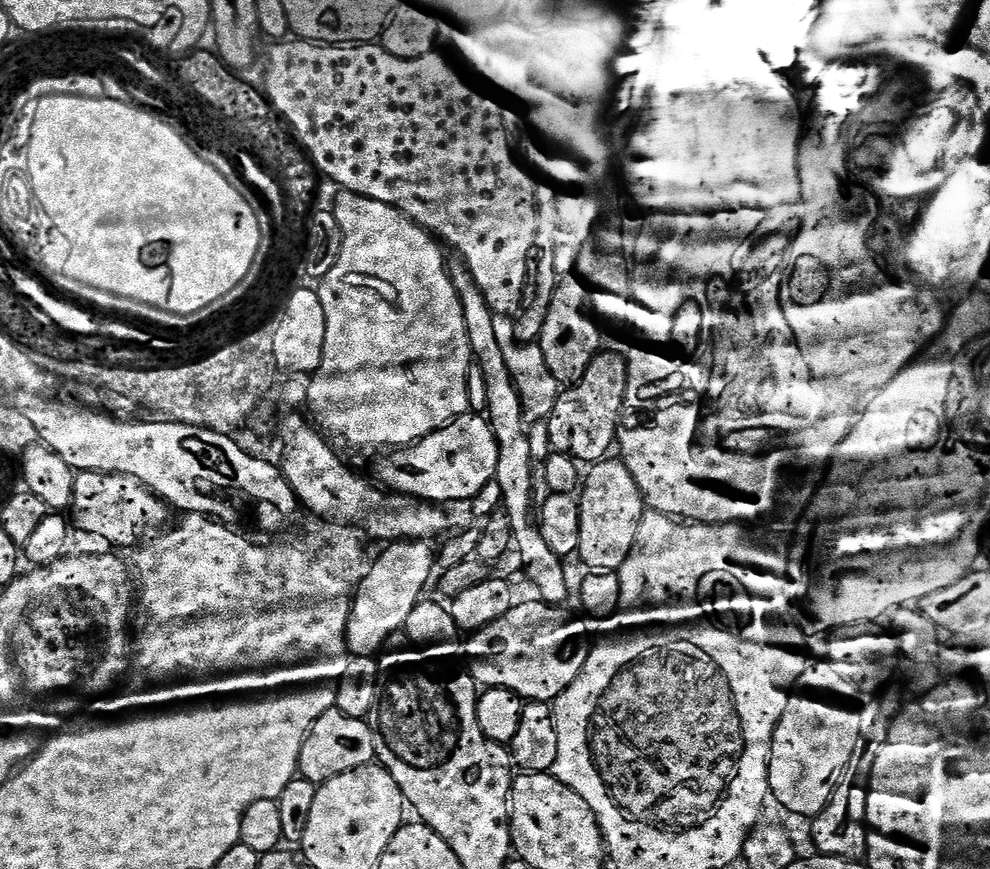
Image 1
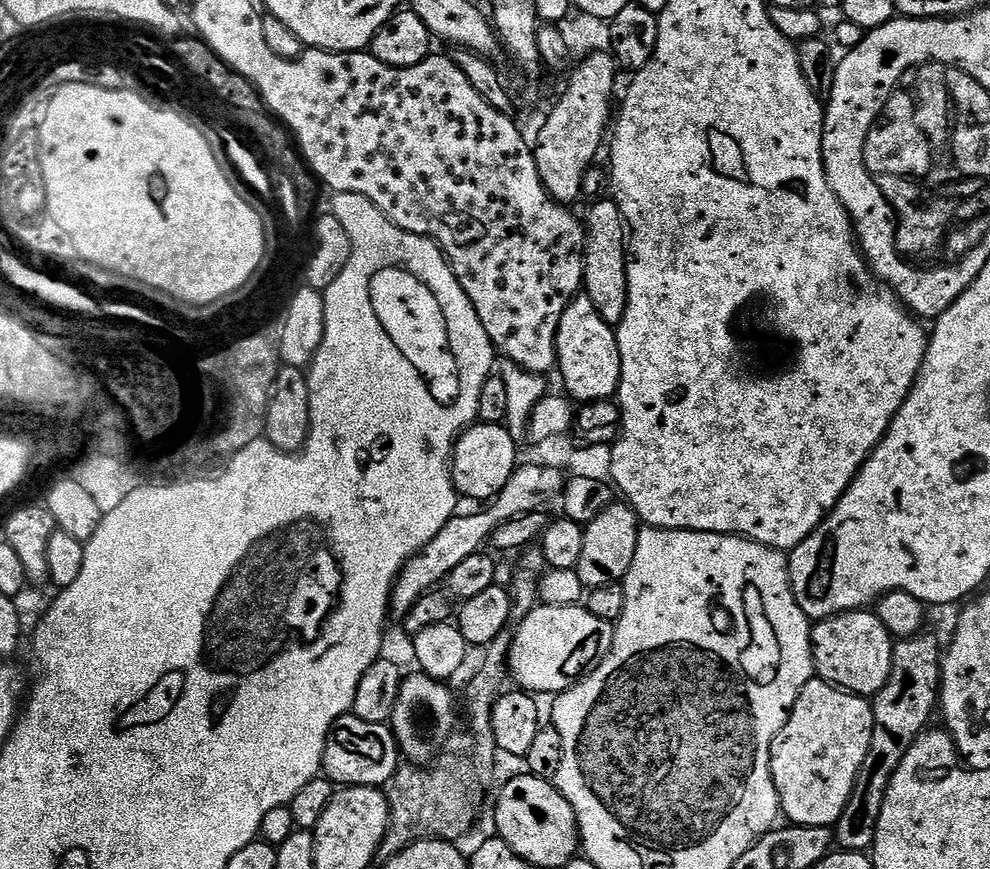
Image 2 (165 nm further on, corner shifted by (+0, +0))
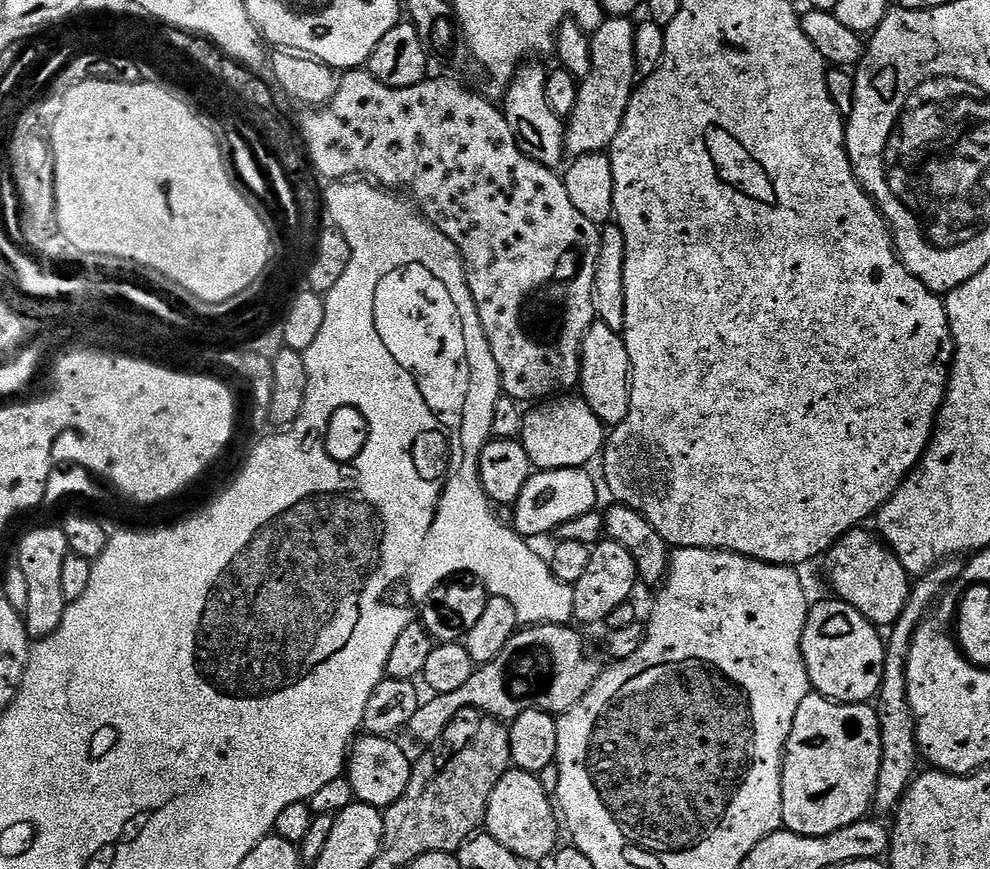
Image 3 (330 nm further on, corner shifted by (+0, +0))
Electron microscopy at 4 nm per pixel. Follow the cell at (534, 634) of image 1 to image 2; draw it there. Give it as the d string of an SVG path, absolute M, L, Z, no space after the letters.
M541 603L530 610L525 621L516 629L516 637L512 639L512 649L508 652L507 671L511 679L513 676L520 683L517 685L529 694L537 694L536 692L559 694L567 688L573 688L581 676L593 672L604 661L615 633L616 629L612 622L595 617L588 612L587 607L580 604L558 606Z

